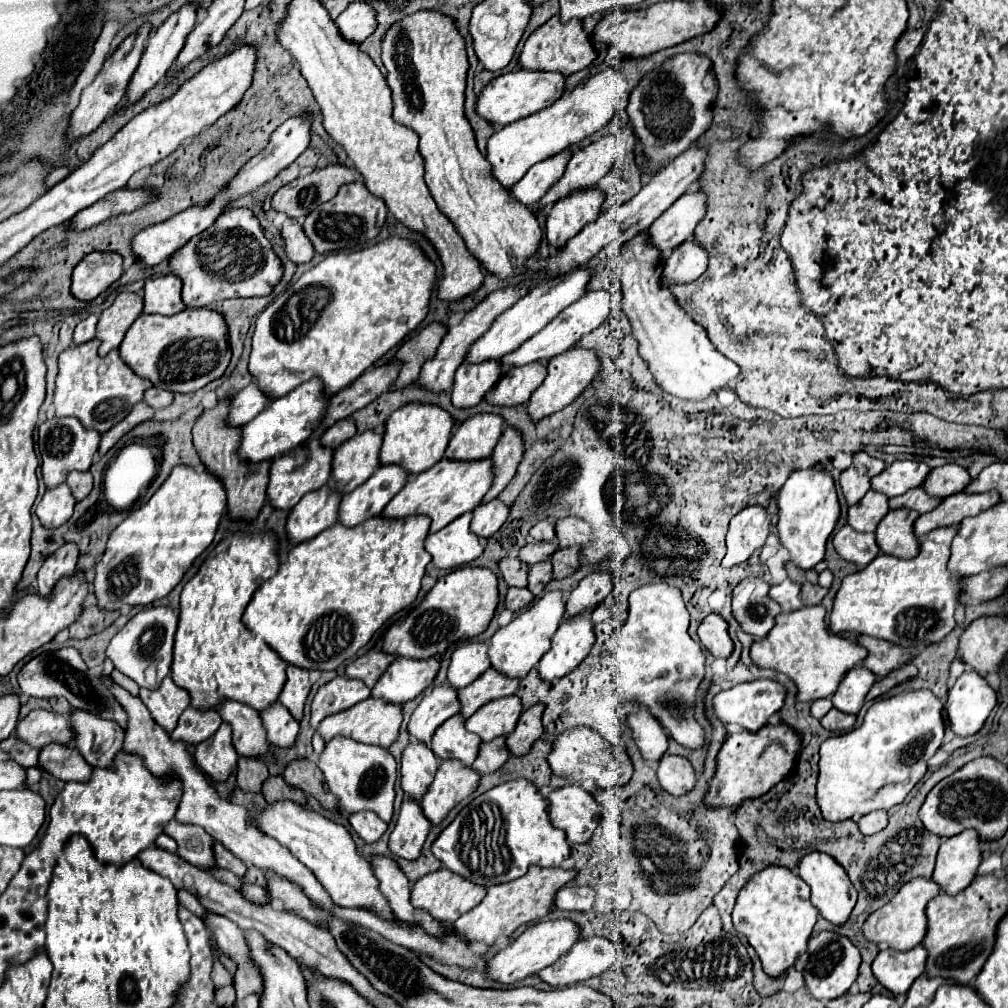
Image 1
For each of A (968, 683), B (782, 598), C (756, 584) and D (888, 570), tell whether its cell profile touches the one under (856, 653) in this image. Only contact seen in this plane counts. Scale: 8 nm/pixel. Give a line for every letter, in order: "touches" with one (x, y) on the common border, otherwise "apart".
A: apart
B: touches (792, 610)
C: touches (770, 628)
D: touches (833, 631)

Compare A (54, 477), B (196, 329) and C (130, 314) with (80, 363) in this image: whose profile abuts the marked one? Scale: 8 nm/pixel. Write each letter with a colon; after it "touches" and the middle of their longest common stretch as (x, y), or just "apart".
A: touches (80, 423)
B: touches (132, 370)
C: touches (98, 348)

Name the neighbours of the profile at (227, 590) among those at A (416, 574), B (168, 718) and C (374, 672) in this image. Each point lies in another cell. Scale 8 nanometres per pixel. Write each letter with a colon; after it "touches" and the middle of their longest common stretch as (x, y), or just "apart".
A: touches (254, 631)
B: touches (181, 687)
C: apart

